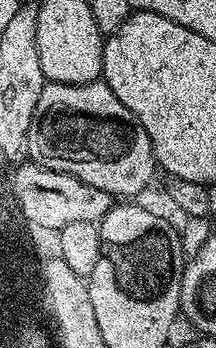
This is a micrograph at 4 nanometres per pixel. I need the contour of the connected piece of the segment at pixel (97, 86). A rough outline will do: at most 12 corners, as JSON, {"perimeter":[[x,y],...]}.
{"perimeter":[[103,81],[45,82],[27,158],[114,197],[158,164]]}

